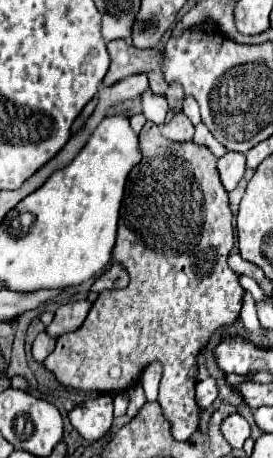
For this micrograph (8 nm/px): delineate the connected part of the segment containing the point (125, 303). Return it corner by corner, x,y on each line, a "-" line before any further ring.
147,121
139,133
139,149
141,161
131,169
125,185
119,235
113,249
113,259
129,271
131,281
125,289
101,293
85,323
77,331
61,335
55,351
43,361
43,365
67,387
125,393
141,381
147,365
159,361
163,365
159,405
171,425
171,435
177,441
187,441
199,431
203,413
195,399
197,357
215,331
231,327
239,319
243,307
245,289
239,283
239,275
227,265
229,251
237,243
233,213
229,209
229,193
221,185
217,173
217,157
209,147
195,141
169,141
161,135
155,123

